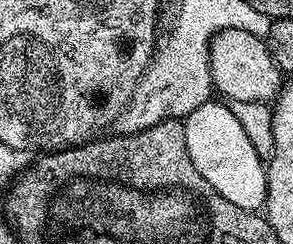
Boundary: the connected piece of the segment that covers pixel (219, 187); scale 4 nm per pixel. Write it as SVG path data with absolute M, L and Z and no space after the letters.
M216 101L204 103L199 105L199 109L185 116L183 130L189 160L193 168L203 177L205 185L238 212L254 213L253 211L257 210L260 212L264 208L267 194L267 167L255 153L255 145L247 137L243 125L237 119L237 111Z

